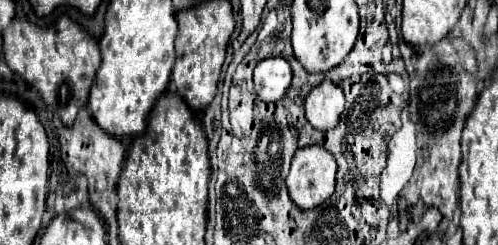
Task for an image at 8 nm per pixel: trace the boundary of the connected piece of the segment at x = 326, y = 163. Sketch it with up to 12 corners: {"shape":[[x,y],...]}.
{"shape":[[299,148],[287,176],[291,200],[313,210],[335,192],[335,158]]}

